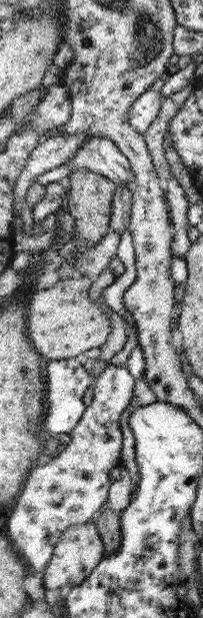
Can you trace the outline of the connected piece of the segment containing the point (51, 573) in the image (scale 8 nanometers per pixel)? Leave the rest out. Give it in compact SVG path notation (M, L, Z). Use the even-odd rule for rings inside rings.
M91 520L89 523L68 528L60 538L53 561L45 570L47 586L51 590L57 590L57 588L74 587L85 582L105 559L105 551L107 551L107 545L97 522Z

